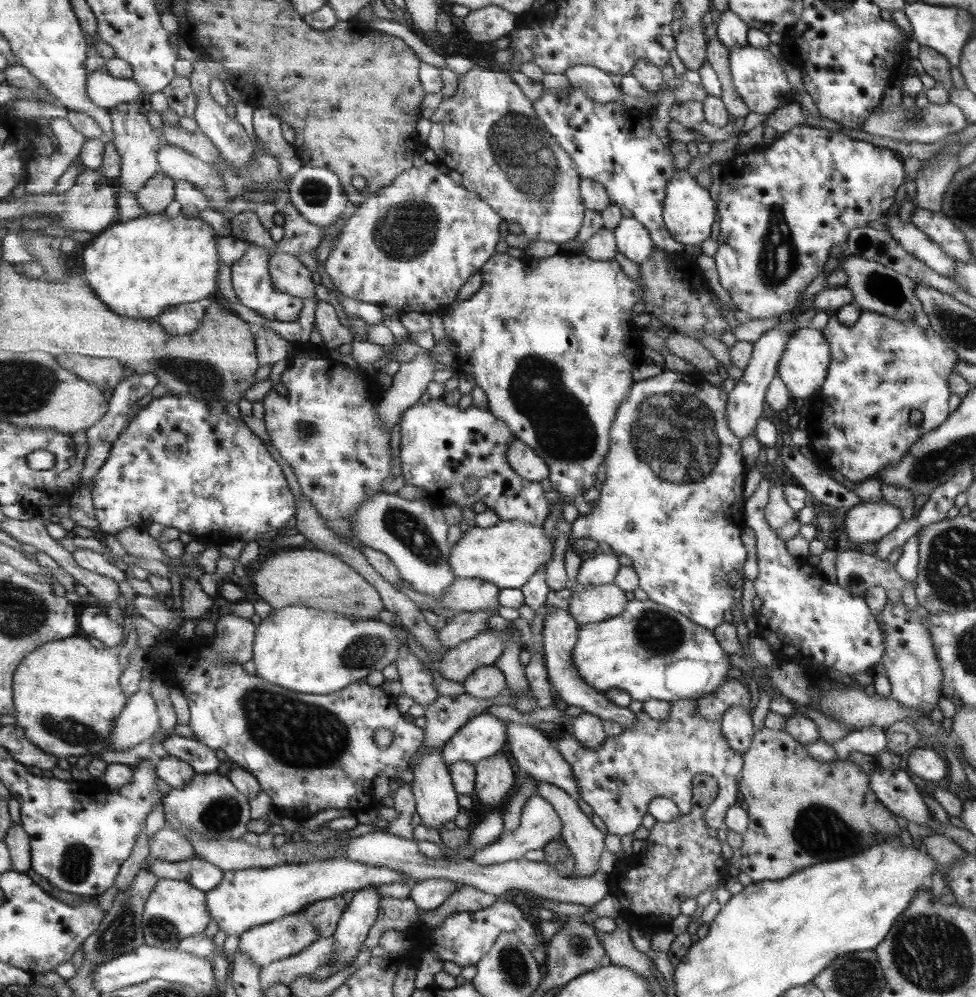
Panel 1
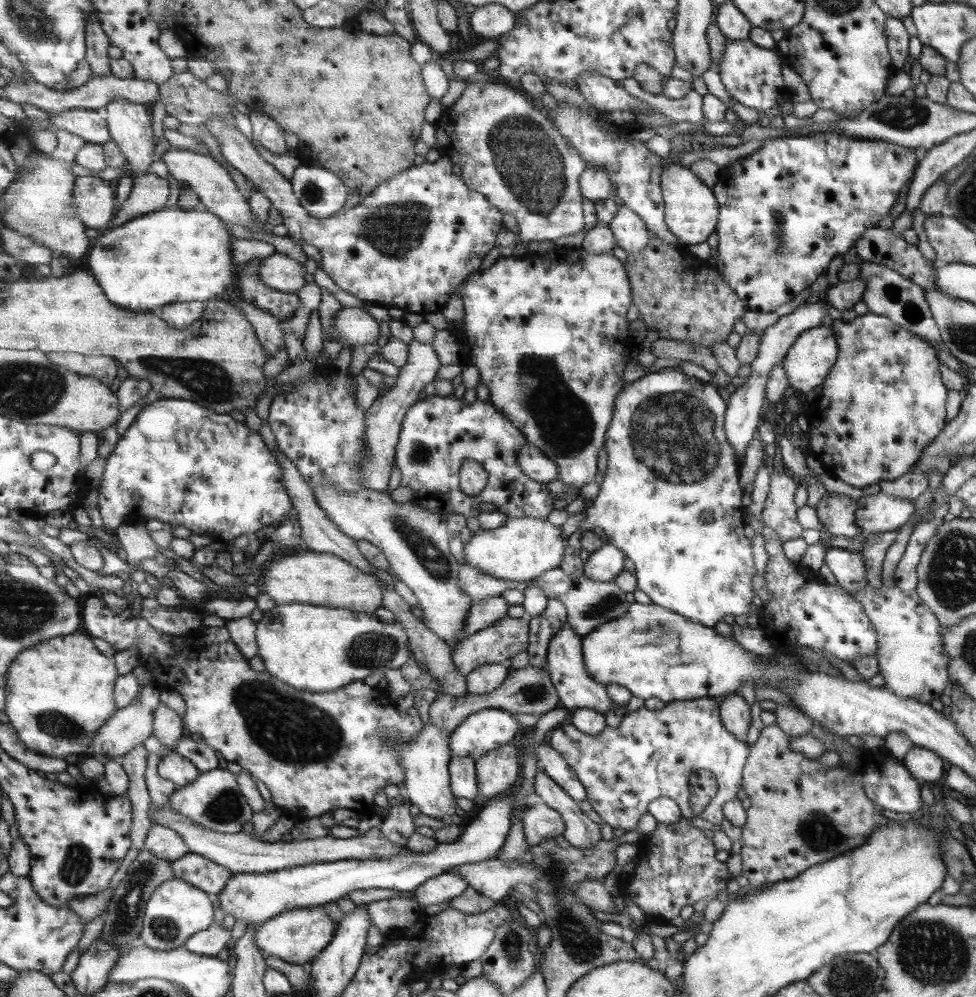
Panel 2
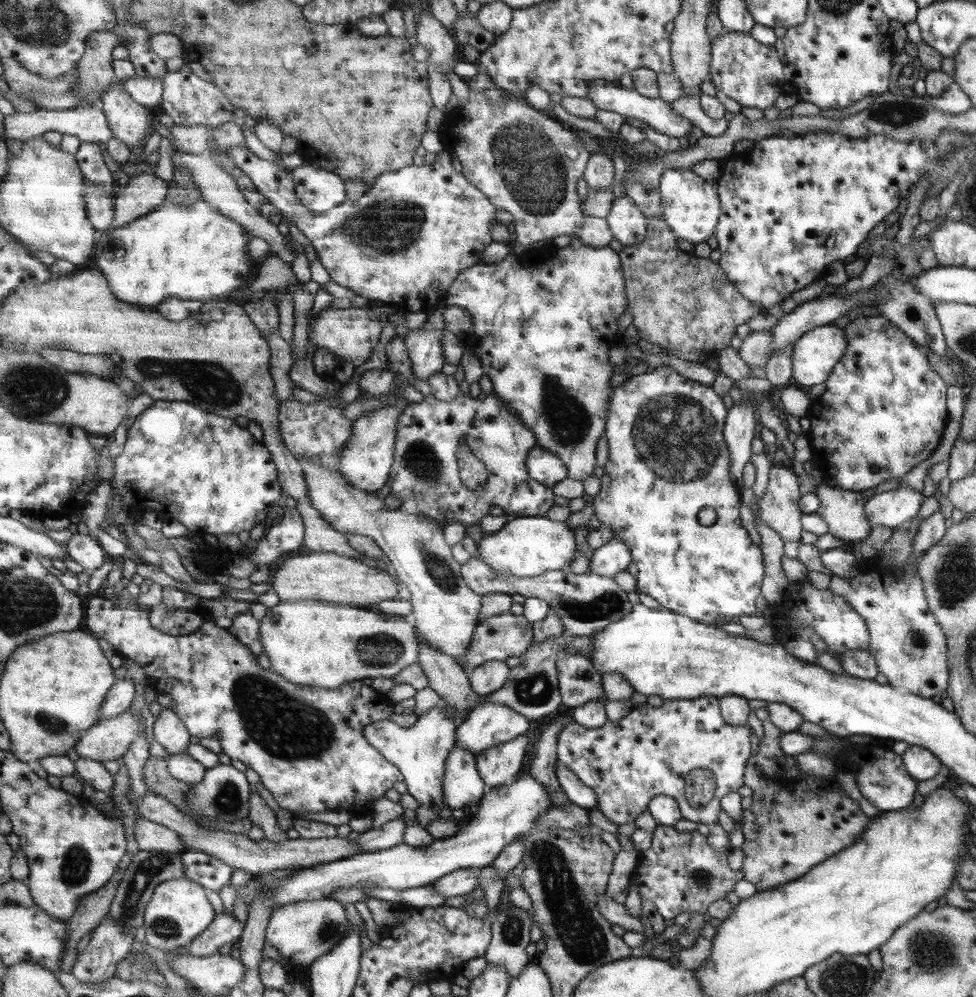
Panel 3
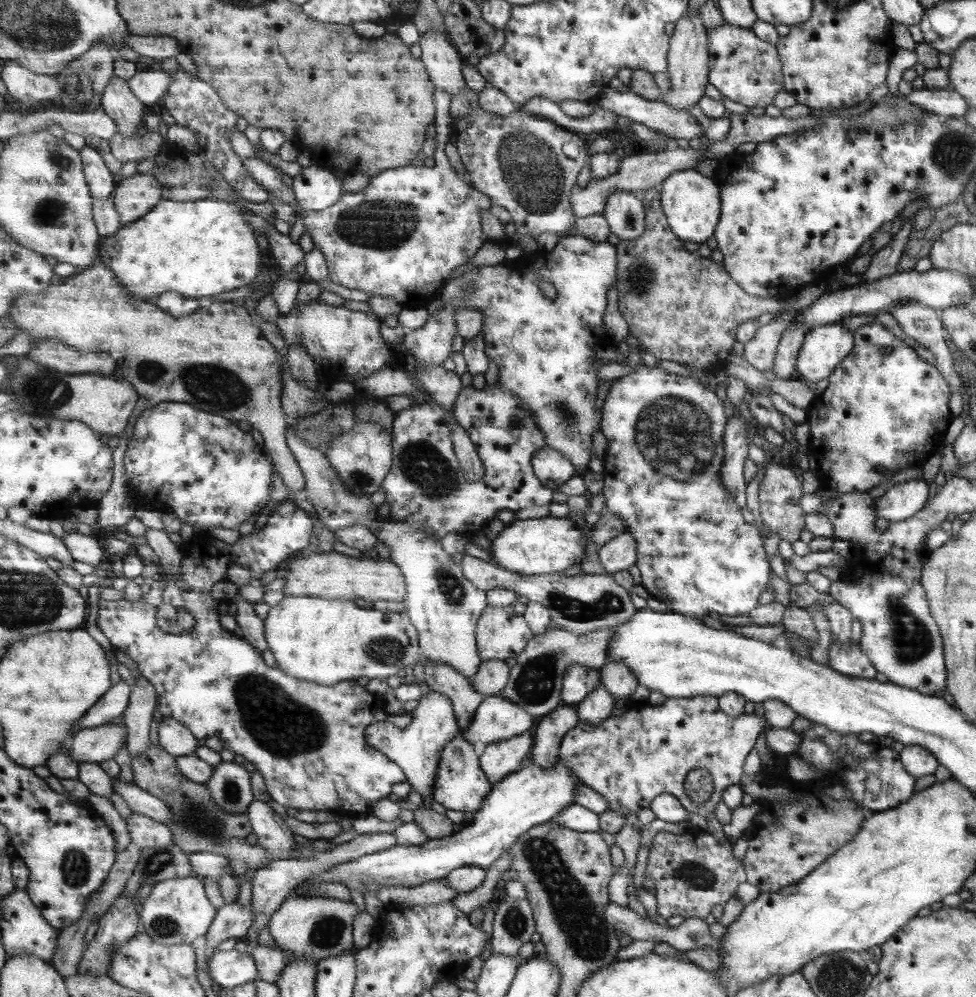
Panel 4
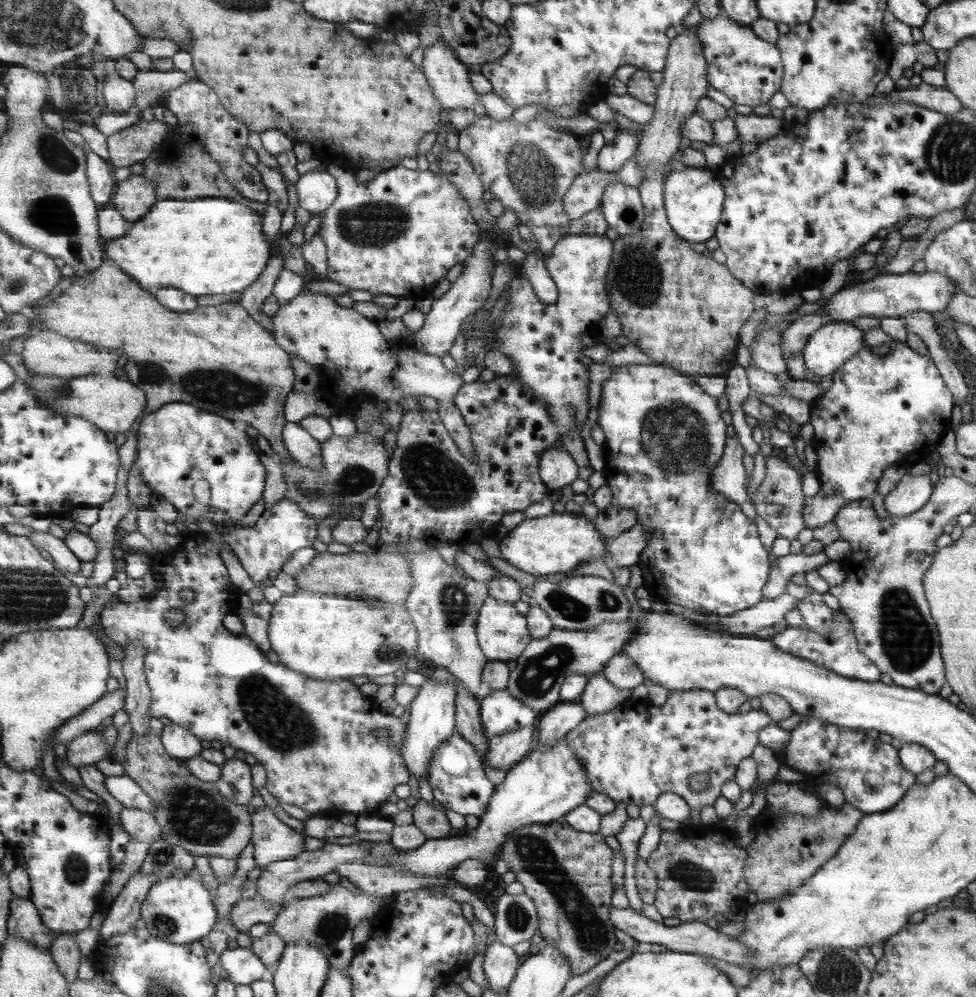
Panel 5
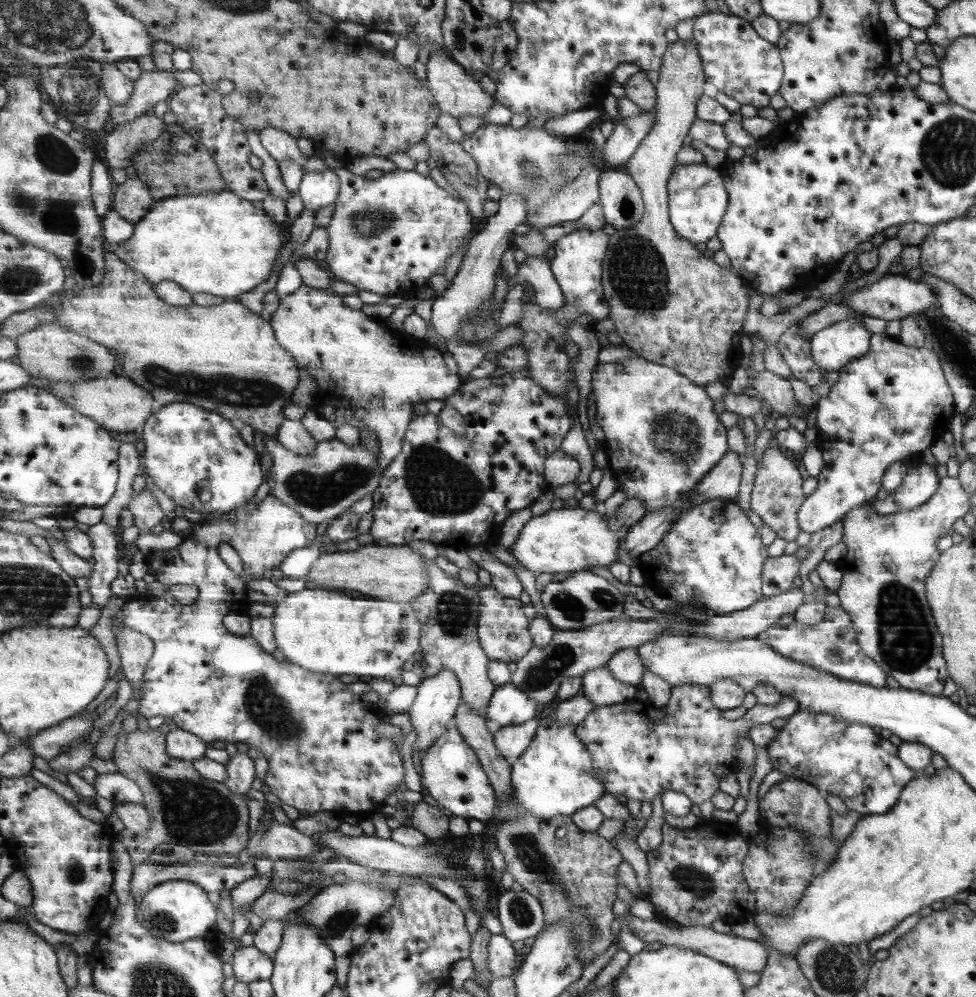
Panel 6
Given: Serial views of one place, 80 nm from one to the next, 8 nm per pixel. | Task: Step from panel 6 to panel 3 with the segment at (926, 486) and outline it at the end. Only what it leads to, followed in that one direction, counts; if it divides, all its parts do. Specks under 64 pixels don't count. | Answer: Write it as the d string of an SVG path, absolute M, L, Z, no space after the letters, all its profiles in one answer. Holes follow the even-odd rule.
M897 487L895 490L875 494L863 504L870 528L882 526L893 529L913 519L923 505L921 492L909 487Z

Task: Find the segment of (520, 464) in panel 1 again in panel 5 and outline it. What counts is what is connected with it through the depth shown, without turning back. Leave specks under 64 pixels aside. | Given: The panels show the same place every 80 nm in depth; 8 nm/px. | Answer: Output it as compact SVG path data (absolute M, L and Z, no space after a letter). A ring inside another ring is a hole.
M547 448L539 459L539 477L553 492L578 478L578 466L570 454L559 448Z

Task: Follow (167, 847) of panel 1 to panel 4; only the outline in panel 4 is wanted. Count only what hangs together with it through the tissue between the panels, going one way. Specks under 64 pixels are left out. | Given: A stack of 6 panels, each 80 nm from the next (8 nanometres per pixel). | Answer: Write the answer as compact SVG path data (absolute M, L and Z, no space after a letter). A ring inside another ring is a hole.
M134 812L127 821L132 842L147 848L148 846L171 846L176 844L173 829L144 814Z

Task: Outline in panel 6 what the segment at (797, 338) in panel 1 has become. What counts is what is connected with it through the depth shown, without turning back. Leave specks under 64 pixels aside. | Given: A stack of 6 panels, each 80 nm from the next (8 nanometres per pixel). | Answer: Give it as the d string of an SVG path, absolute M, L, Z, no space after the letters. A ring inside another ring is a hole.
M859 320L834 322L812 334L810 352L823 374L837 372L870 350L870 332Z

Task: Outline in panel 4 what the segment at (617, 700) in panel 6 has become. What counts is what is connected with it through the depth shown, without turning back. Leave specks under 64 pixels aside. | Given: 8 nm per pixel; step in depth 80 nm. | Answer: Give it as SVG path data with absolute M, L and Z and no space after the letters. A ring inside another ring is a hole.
M599 683L588 696L576 704L577 719L587 724L605 721L610 716L615 700L617 698L613 698L605 690L605 687Z

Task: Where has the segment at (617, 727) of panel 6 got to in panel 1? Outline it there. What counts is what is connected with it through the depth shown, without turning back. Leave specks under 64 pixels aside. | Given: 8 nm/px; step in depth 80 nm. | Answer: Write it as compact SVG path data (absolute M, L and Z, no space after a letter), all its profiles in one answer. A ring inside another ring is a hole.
M679 699L670 703L667 721L655 722L645 713L638 712L635 714L636 724L623 726L623 731L615 737L605 737L595 750L584 748L573 733L567 731L555 737L556 750L570 766L572 777L579 788L579 798L591 807L592 814L601 819L607 833L621 837L635 832L647 813L647 804L654 797L667 797L674 801L681 815L687 814L691 807L692 778L698 774L712 776L718 786L716 797L704 815L707 826L717 829L725 823L726 812L738 802L740 796L738 785L742 776L742 755L733 752L726 744L719 722L705 721L695 710L696 699Z

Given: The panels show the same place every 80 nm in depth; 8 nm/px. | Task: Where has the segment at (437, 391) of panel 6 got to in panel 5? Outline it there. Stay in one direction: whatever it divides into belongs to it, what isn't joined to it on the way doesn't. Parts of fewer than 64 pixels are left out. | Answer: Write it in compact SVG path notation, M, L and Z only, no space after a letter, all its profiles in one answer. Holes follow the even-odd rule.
M305 288L297 298L282 306L272 319L275 338L287 352L311 364L320 376L328 374L329 378L335 379L325 384L323 390L338 393L336 407L341 413L352 418L357 410L361 410L362 404L373 404L373 409L383 411L382 419L389 425L389 433L385 436L389 458L397 446L397 428L401 428L400 420L405 412L399 407L398 400L420 394L436 400L437 417L457 451L465 459L473 458L469 430L454 405L454 396L463 386L463 370L447 368L441 358L415 350L406 339L385 340L378 320L357 312L353 307L339 306L333 295L313 294Z

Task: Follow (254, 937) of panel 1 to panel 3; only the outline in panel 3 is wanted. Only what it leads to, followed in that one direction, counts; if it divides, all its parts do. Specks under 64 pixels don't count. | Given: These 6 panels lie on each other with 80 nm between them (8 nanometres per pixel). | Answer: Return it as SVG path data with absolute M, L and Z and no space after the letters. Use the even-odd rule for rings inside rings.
M334 899L306 900L294 902L287 907L275 909L266 941L273 945L280 957L293 967L309 968L319 958L325 957L347 938L351 924L345 916L343 905Z

